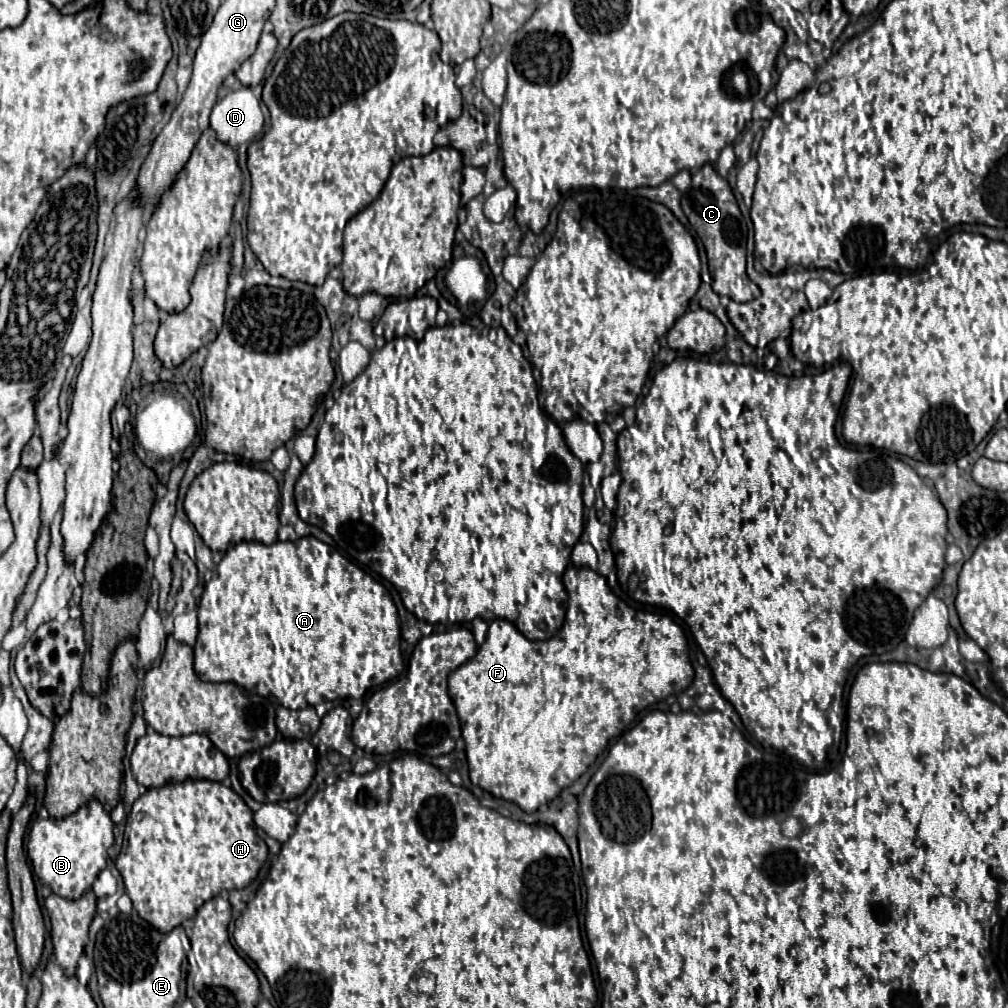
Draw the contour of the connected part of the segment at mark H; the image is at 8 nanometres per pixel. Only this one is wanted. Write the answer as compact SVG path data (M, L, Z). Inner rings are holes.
M203 779L175 785L169 783L148 789L141 795L133 803L127 817L125 845L115 865L125 881L125 891L141 919L157 927L161 933L169 933L185 919L193 919L197 909L211 897L219 895L221 889L245 889L257 877L266 859L267 845L255 833L253 811L231 787Z

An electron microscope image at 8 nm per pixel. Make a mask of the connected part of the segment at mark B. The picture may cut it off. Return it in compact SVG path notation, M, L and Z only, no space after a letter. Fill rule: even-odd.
M91 799L77 813L53 823L53 819L35 819L29 831L27 855L35 875L65 899L79 899L107 867L107 849L113 845L113 821L97 799Z

